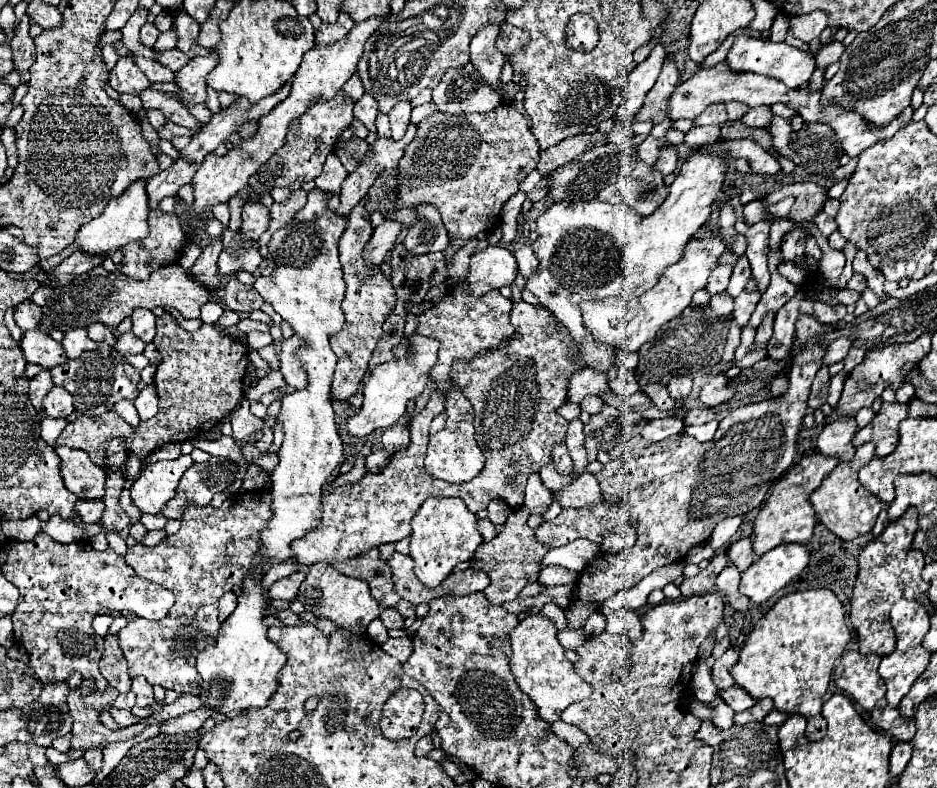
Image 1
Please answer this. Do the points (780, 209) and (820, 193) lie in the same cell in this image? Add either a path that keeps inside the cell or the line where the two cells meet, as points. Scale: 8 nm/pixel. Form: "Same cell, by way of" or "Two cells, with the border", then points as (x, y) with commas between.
Two cells, with the border (767, 204), (777, 204), (787, 197), (792, 197), (795, 202), (792, 208), (790, 208), (787, 218)

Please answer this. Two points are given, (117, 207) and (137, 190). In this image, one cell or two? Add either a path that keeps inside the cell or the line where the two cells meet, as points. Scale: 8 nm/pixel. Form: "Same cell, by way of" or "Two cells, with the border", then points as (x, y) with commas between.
Same cell, by way of (130, 203)

